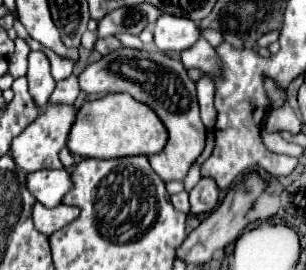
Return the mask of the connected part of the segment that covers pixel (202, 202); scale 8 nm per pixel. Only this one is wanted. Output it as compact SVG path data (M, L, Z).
M201 178L199 184L191 190L191 214L199 216L199 214L207 214L211 210L217 208L219 204L219 188L215 184L213 178Z

